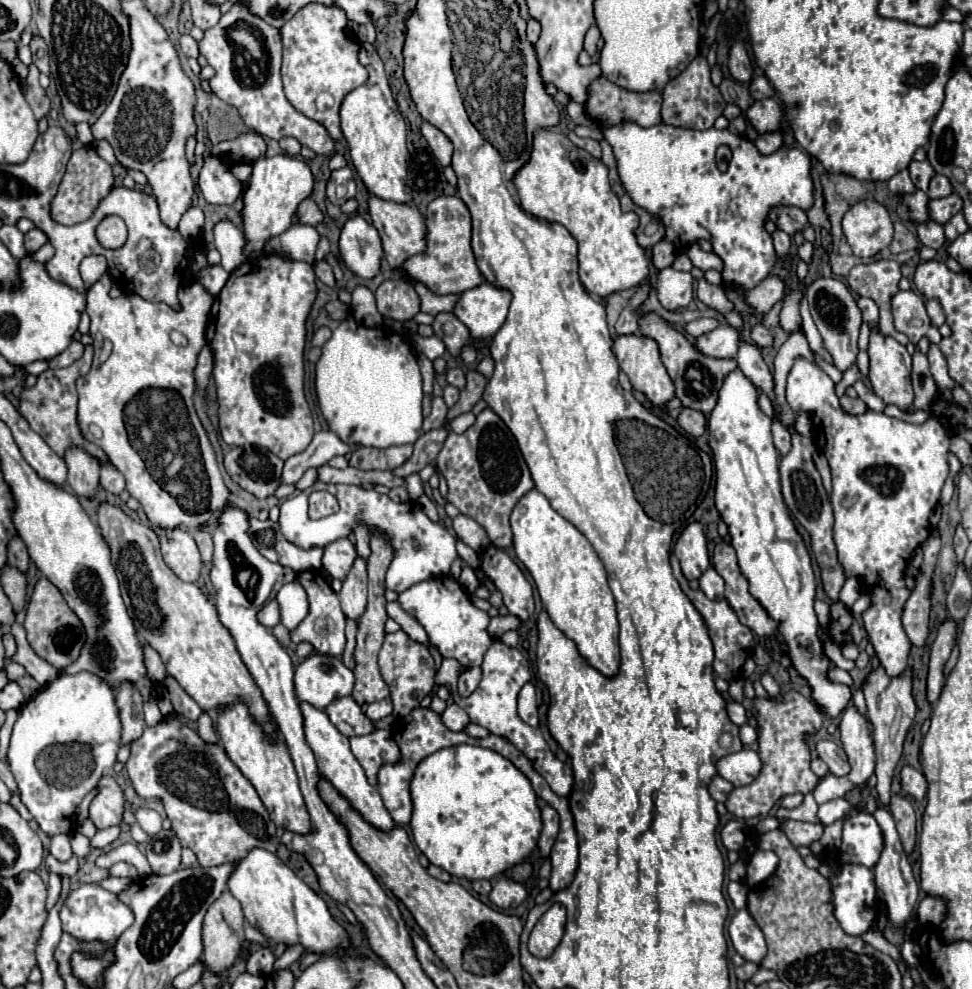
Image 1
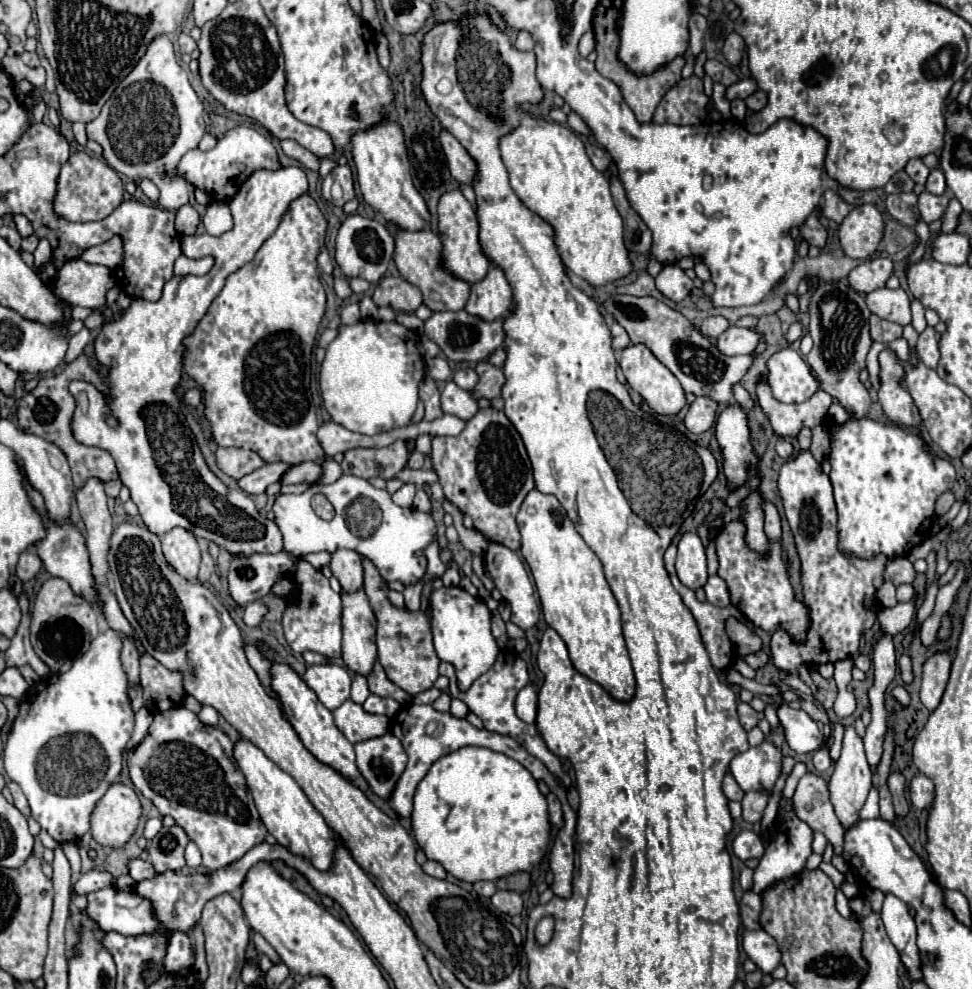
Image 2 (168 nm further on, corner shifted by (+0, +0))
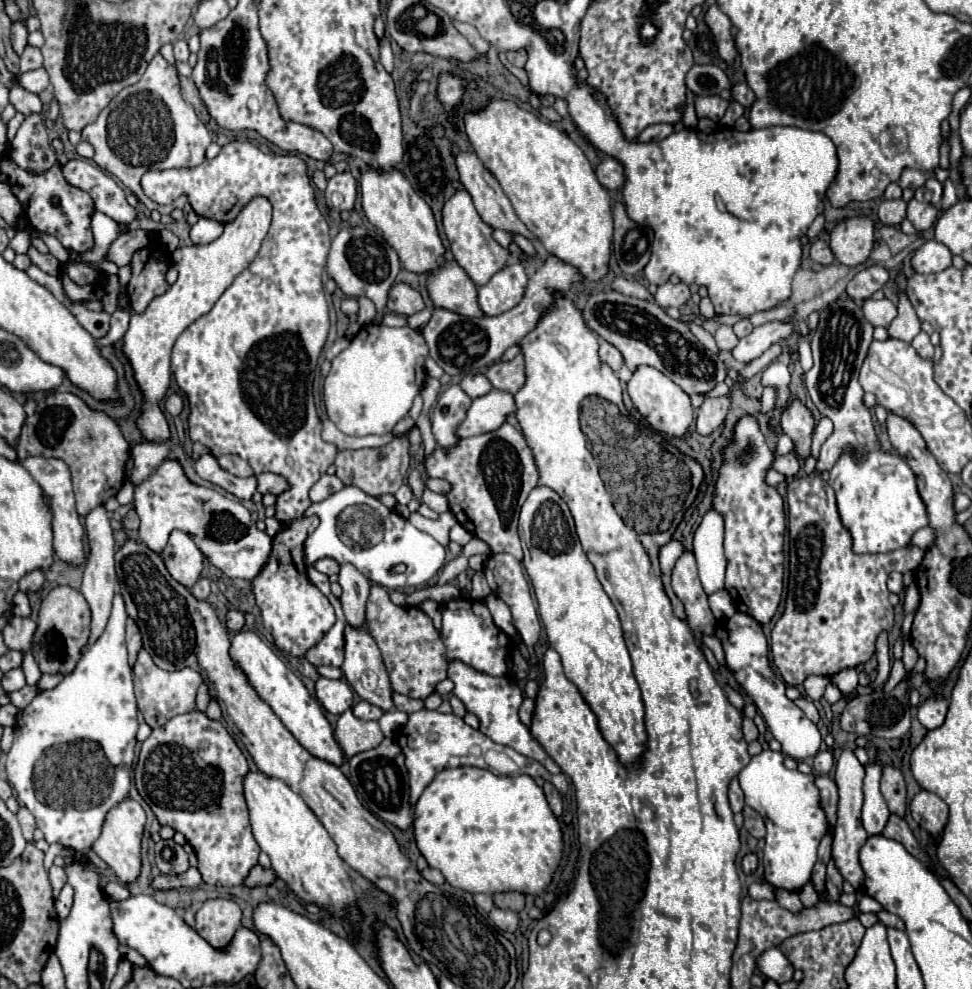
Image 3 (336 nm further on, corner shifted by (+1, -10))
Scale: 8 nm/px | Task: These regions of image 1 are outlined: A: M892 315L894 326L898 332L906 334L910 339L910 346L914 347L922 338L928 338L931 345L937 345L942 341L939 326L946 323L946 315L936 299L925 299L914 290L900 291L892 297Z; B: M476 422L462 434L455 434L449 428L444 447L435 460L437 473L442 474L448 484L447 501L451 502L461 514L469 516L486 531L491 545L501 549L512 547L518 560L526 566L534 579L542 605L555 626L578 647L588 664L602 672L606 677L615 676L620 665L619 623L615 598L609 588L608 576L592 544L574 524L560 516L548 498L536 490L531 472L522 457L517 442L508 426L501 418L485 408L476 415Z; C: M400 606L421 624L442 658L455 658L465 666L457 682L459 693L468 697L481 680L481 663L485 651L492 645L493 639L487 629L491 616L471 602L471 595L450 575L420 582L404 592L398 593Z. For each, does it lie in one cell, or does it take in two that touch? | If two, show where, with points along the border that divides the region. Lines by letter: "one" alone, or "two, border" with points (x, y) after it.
A: two, border (927, 299), (925, 301), (927, 315), (938, 327)
B: two, border (534, 488), (530, 489), (513, 506), (508, 518), (513, 545)
C: one

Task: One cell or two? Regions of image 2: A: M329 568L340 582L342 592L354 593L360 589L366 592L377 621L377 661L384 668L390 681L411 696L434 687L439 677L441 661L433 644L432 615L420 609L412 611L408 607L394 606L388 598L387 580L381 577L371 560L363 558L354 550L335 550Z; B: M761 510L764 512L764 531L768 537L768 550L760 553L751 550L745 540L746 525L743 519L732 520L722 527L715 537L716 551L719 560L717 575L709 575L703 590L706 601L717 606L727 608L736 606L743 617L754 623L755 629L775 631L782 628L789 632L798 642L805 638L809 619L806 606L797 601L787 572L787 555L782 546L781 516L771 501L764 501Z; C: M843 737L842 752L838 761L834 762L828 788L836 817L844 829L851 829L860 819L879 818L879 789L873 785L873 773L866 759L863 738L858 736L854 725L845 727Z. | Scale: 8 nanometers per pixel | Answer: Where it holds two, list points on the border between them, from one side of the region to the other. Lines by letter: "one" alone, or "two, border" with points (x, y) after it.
A: two, border (363, 558), (361, 560), (363, 588)
B: two, border (717, 574), (727, 587), (731, 604)
C: two, border (872, 784), (865, 801), (859, 809), (858, 815), (861, 818)

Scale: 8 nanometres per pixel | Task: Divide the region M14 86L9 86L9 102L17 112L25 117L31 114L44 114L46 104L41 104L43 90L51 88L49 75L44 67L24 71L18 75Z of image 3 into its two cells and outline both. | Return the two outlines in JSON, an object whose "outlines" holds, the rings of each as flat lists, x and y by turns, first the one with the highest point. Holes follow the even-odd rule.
{"outlines":[[[44,67,24,71,18,75,16,83,33,94,43,95,43,90,51,88,49,75]],[[17,83,14,86,9,86,9,102,15,106,17,112,24,114,25,117,31,114,44,114,46,104,41,104,42,96,33,94,20,87]]]}

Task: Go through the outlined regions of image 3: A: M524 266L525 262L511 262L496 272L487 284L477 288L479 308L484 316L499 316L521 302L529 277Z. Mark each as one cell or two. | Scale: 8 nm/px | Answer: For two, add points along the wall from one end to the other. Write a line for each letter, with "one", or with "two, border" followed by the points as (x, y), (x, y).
A: one

